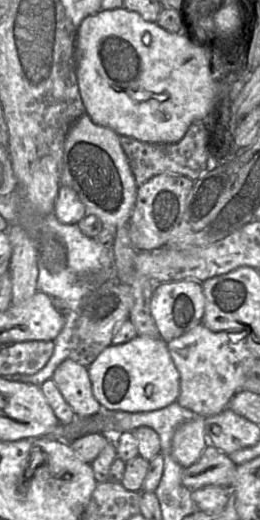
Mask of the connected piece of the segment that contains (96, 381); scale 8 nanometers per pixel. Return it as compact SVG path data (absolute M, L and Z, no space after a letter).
M137 335L131 341L108 346L88 367L94 398L106 411L151 412L177 401L180 375L161 337Z

